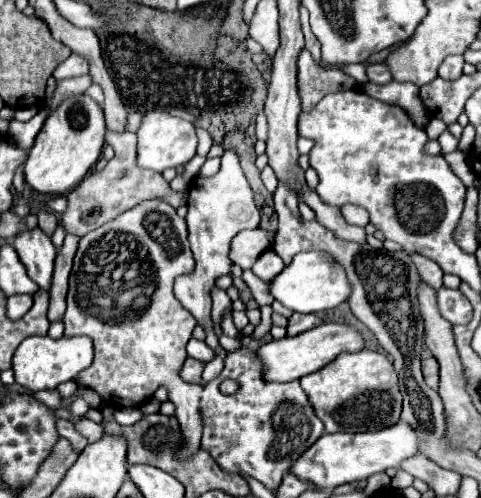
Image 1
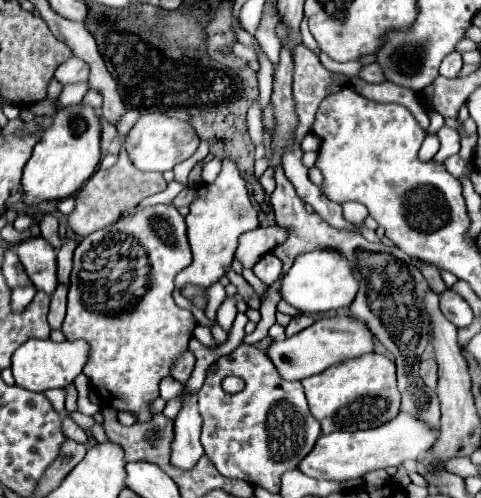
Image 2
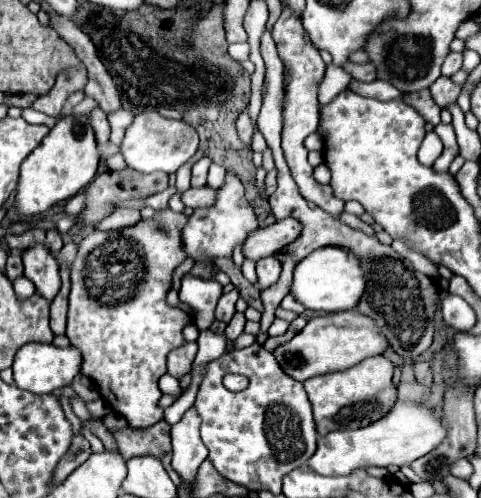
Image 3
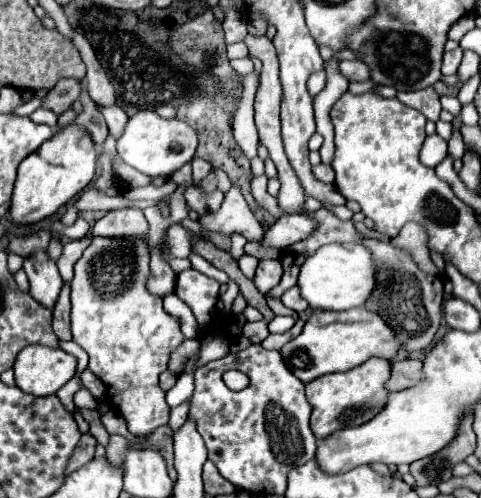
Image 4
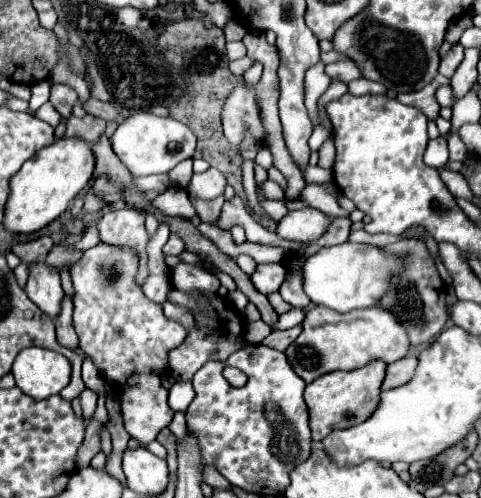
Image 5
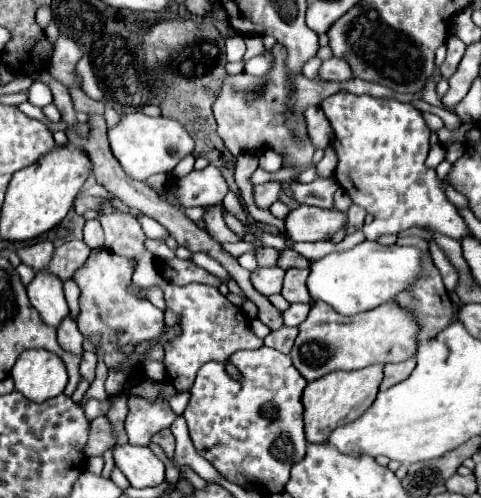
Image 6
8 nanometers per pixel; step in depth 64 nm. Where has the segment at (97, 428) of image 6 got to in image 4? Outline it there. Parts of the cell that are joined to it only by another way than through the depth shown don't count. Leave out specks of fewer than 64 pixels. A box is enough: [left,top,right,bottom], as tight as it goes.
[64,434,96,476]

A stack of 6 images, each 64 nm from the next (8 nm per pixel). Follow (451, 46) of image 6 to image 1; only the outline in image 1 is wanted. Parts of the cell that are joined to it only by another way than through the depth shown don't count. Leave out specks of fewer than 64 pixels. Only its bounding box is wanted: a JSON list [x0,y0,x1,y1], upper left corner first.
[438,56,464,80]

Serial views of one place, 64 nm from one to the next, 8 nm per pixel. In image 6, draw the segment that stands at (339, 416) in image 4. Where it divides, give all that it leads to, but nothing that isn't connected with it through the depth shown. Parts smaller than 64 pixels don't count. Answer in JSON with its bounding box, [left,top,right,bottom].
[302,364,382,442]

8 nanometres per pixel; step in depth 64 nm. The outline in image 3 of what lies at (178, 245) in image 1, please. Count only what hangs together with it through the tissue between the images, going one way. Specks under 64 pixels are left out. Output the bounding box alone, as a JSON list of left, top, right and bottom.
[66,208,208,482]

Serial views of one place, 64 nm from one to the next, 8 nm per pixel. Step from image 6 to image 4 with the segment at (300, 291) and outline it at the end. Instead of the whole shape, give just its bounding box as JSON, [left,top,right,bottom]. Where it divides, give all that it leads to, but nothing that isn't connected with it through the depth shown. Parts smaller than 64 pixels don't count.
[282,286,308,312]

